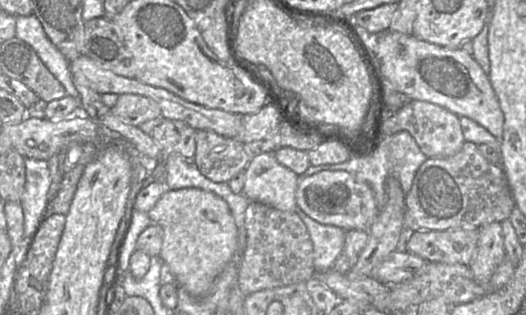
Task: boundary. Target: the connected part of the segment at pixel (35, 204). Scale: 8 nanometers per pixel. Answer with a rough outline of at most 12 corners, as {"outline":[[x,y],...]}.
{"outline":[[26,157],[20,202],[26,238],[44,217],[48,161]]}

